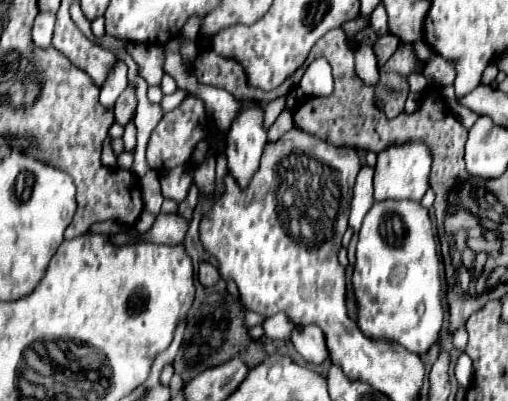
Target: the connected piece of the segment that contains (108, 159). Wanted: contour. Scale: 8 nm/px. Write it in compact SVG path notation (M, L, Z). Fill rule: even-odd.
M107 136L105 142L103 142L103 156L101 156L101 160L103 160L103 166L107 166L107 168L113 168L115 162L117 162L117 158L113 154L113 148L111 148L111 136Z

